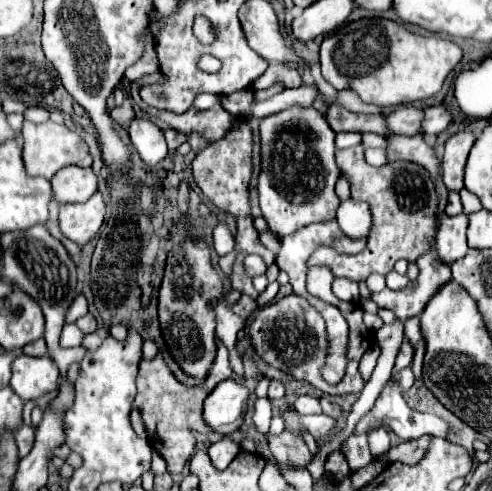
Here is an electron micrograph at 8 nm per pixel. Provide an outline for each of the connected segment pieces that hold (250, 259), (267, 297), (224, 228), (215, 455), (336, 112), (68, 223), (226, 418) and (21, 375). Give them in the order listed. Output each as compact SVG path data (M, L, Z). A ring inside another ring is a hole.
M246 256L244 258L244 268L246 268L248 278L256 278L256 276L260 276L260 274L264 274L268 270L260 256Z
M274 281L270 283L267 288L260 294L260 296L257 299L257 303L259 306L263 306L263 304L267 304L268 302L271 302L276 297L278 291L280 288L280 284L278 281Z
M218 220L218 224L214 226L214 250L218 252L218 256L224 256L224 254L232 252L232 248L234 248L232 232L226 222Z
M224 436L220 442L212 444L210 450L208 450L210 460L212 460L212 464L214 464L218 470L228 468L228 464L236 458L238 452L240 452L240 446L238 446L238 442L236 442L232 436Z
M330 106L326 112L326 120L334 132L376 132L384 138L392 136L392 132L388 132L388 124L384 116L354 114L346 108Z
M96 192L84 204L62 204L58 222L66 238L80 246L88 244L106 222L106 202L102 194Z
M242 380L220 382L204 402L204 420L220 434L236 432L244 422L248 396L250 390Z
M20 354L12 362L10 386L22 400L36 400L42 394L54 390L58 386L58 378L60 370L50 356L32 358Z

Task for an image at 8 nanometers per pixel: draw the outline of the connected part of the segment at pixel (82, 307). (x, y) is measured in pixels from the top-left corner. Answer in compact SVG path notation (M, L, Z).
M78 294L74 298L74 302L70 304L68 312L66 312L66 322L76 322L80 316L84 316L88 312L88 304L86 304L86 298L82 294Z

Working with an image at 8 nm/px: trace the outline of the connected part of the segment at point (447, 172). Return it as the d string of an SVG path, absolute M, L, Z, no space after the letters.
M462 130L448 138L442 158L442 180L448 186L448 190L460 192L464 188L464 166L474 142L476 138L472 130Z

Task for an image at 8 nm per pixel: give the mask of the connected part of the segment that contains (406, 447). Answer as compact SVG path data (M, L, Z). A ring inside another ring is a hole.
M422 436L420 440L402 442L402 444L394 446L392 450L388 450L388 456L382 456L380 460L382 460L384 464L396 462L396 460L408 462L408 464L416 464L416 462L424 456L424 452L426 452L426 448L428 448L428 442L430 442L430 436ZM390 456L392 456L392 458L390 458Z

